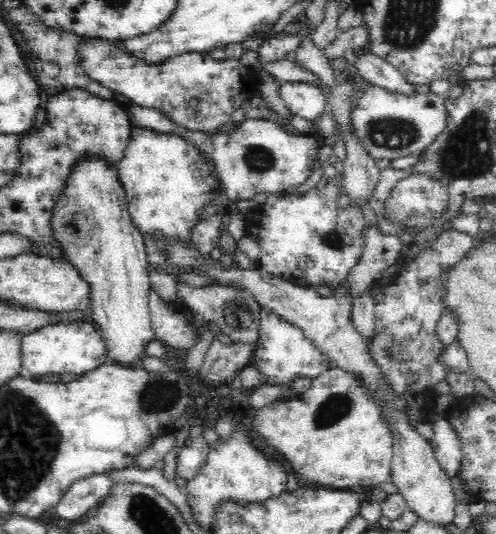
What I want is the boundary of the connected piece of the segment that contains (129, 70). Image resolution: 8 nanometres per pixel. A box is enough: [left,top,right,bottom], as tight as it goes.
[77,38,250,134]

